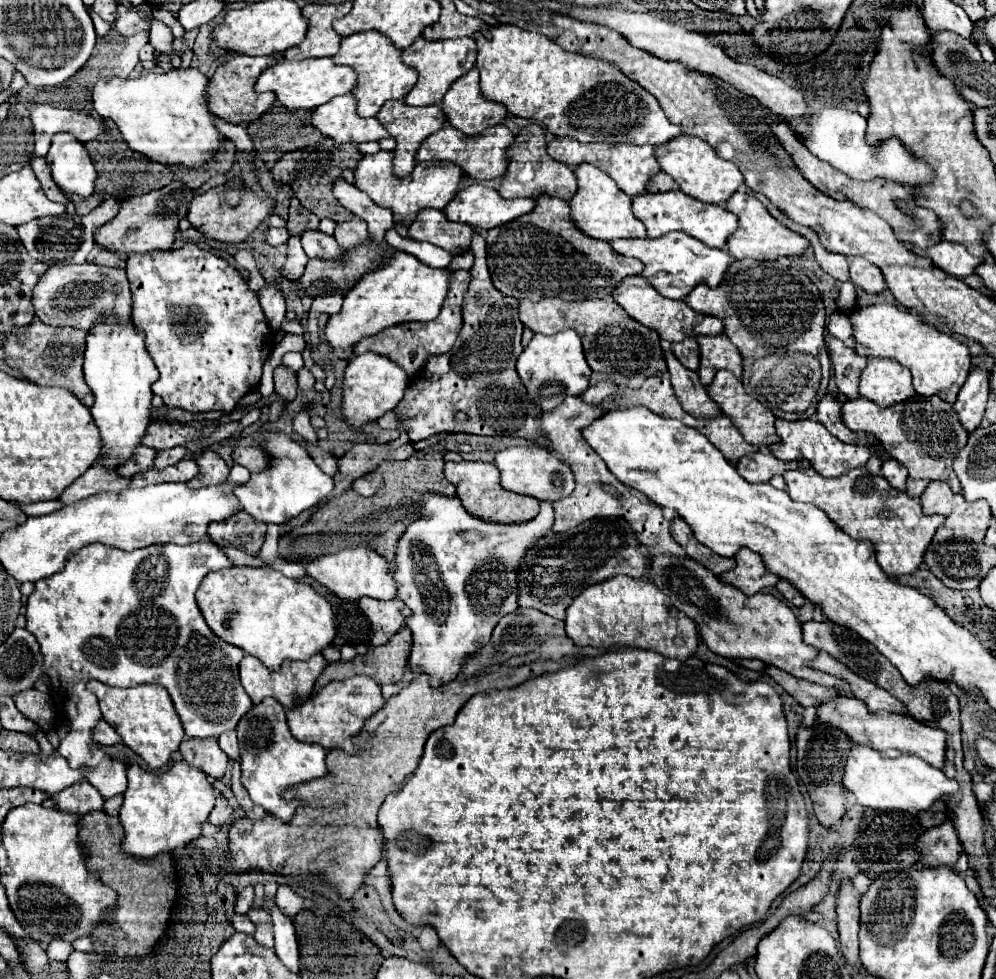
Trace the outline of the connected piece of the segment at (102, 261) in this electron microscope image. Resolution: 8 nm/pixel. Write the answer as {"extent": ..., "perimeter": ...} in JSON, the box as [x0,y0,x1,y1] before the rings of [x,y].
{"extent":[94,250,126,266],"perimeter":[[[102,250],[98,256],[96,256],[96,260],[94,260],[96,264],[100,264],[100,266],[126,266],[126,256],[122,256],[122,254],[116,254],[116,252],[106,252],[106,250]]]}

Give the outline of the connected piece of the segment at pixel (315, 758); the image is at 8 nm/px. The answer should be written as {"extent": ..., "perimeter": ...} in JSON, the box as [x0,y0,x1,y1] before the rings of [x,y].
{"extent":[238,698,326,822],"perimeter":[[[266,698],[264,702],[252,706],[246,716],[238,724],[238,742],[242,754],[242,784],[248,790],[254,804],[260,804],[268,814],[278,816],[280,820],[288,822],[294,816],[298,806],[296,800],[286,802],[282,800],[282,792],[290,786],[310,782],[314,778],[322,778],[326,774],[326,750],[320,744],[306,744],[298,742],[286,724],[284,706],[274,700]]]}

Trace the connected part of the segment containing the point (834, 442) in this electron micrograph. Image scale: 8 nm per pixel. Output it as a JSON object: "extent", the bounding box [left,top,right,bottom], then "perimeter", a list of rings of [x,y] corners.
{"extent":[770,418,872,478],"perimeter":[[[808,418],[808,420],[798,420],[798,422],[788,422],[788,420],[776,420],[776,432],[780,436],[780,444],[782,446],[770,446],[772,456],[776,456],[778,460],[808,460],[812,464],[812,468],[826,476],[826,478],[836,478],[842,476],[854,468],[860,468],[866,464],[866,460],[870,458],[872,450],[868,446],[852,446],[852,444],[844,444],[838,438],[834,438],[818,420]]]}

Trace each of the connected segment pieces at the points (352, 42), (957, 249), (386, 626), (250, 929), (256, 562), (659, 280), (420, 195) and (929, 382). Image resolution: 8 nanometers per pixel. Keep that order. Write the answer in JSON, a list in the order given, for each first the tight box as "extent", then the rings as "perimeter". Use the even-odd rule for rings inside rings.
[{"extent":[332,32,416,118],"perimeter":[[[360,32],[360,34],[342,38],[340,50],[332,60],[334,60],[334,64],[354,68],[354,72],[358,74],[356,86],[352,88],[352,96],[356,98],[356,112],[362,118],[376,116],[384,102],[402,100],[414,88],[416,72],[412,68],[408,68],[400,60],[400,56],[402,56],[402,52],[396,50],[396,46],[386,36],[380,36],[380,32],[364,32],[364,34]]]},{"extent":[910,242,976,276],"perimeter":[[[938,242],[936,246],[930,246],[928,250],[920,250],[918,246],[910,248],[912,252],[916,252],[918,256],[930,256],[934,260],[934,264],[938,268],[942,268],[948,274],[954,276],[968,276],[974,272],[976,264],[974,264],[974,256],[968,254],[968,250],[960,244],[952,244],[952,242]]]},{"extent":[360,598,410,634],"perimeter":[[[360,598],[360,608],[372,622],[374,630],[382,630],[384,634],[396,634],[404,624],[406,618],[410,616],[410,608],[394,598],[394,600],[376,600],[376,598]]]},{"extent":[232,914,256,934],"perimeter":[[[235,914],[232,925],[236,931],[246,932],[246,934],[254,934],[254,930],[256,930],[247,915]]]},{"extent":[222,548,266,568],"perimeter":[[[222,548],[228,558],[232,558],[232,562],[236,566],[252,566],[252,568],[260,568],[260,566],[266,566],[266,562],[258,556],[252,556],[248,552],[242,552],[242,550],[236,550],[236,548]]]},{"extent":[610,232,734,300],"perimeter":[[[668,232],[654,240],[612,240],[610,246],[622,256],[632,256],[644,262],[644,270],[640,276],[646,278],[648,284],[654,286],[664,298],[672,300],[682,300],[698,284],[708,284],[710,288],[716,288],[720,284],[720,278],[724,278],[728,266],[734,262],[732,256],[726,256],[724,250],[712,250],[684,232]]]},{"extent":[354,150,462,226],"perimeter":[[[380,150],[378,154],[364,156],[360,164],[354,170],[354,186],[366,192],[374,204],[380,204],[382,208],[390,208],[394,214],[394,224],[410,226],[418,212],[424,208],[436,208],[442,210],[456,194],[456,188],[460,184],[462,170],[452,162],[438,162],[438,164],[416,164],[410,176],[396,178],[392,174],[392,152]]]},{"extent":[850,304,970,402],"perimeter":[[[872,304],[850,312],[852,338],[856,342],[854,350],[860,356],[890,358],[900,362],[912,372],[912,386],[916,394],[940,396],[946,402],[956,402],[958,390],[970,372],[970,352],[968,348],[948,334],[942,334],[934,326],[926,326],[914,312],[908,312],[892,304]]]}]

